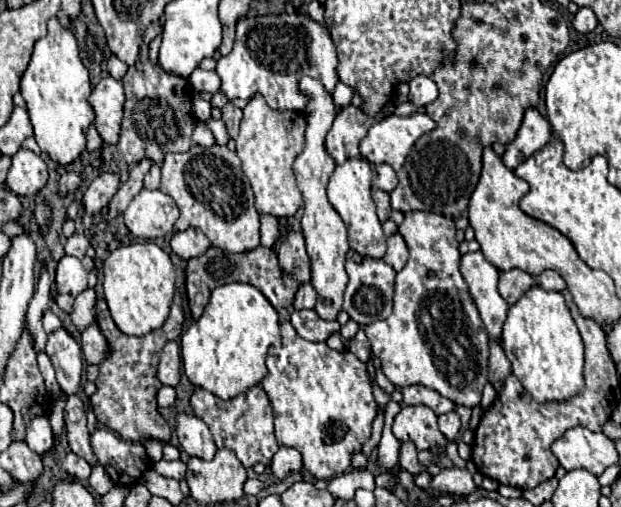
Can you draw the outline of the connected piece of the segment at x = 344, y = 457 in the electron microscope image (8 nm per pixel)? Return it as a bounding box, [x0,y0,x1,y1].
[261,322,377,478]

